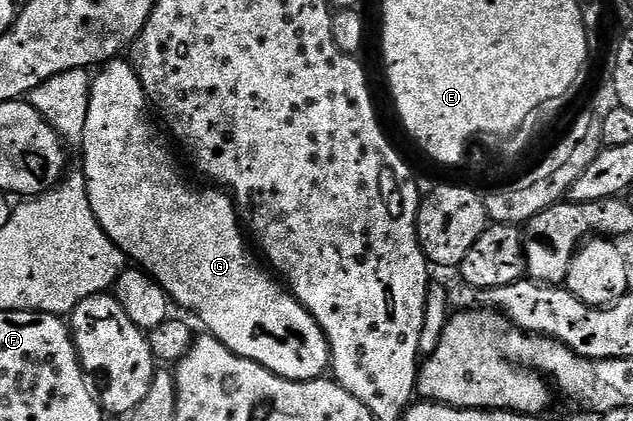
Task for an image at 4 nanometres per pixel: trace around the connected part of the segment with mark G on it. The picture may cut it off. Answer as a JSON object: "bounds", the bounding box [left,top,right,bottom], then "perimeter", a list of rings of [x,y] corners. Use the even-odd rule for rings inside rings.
{"bounds":[79,58,331,380],"perimeter":[[[114,58],[108,61],[98,72],[101,73],[99,73],[98,76],[94,75],[89,85],[87,126],[83,130],[83,138],[79,145],[79,151],[85,155],[83,171],[85,173],[85,185],[89,191],[89,197],[91,198],[91,208],[95,210],[95,218],[103,226],[105,233],[120,246],[121,251],[125,253],[126,257],[128,257],[134,265],[140,266],[144,271],[148,272],[153,279],[160,282],[163,286],[163,290],[169,295],[170,301],[172,301],[176,307],[178,304],[179,307],[186,308],[189,312],[194,312],[194,314],[205,323],[204,331],[219,342],[223,342],[223,346],[230,348],[235,355],[247,358],[251,362],[255,362],[259,366],[263,366],[272,372],[278,372],[280,376],[288,380],[322,379],[331,368],[329,339],[326,338],[324,330],[315,322],[313,315],[298,302],[297,297],[293,295],[292,291],[287,290],[286,285],[282,283],[280,279],[277,279],[278,281],[273,280],[274,273],[272,271],[269,271],[270,273],[264,272],[264,270],[257,265],[256,258],[249,253],[250,241],[247,239],[247,236],[247,241],[245,241],[245,236],[241,233],[240,226],[237,225],[239,209],[235,203],[234,197],[230,195],[228,191],[222,190],[217,186],[200,188],[199,185],[192,184],[192,182],[177,169],[176,158],[169,153],[168,146],[161,141],[161,136],[157,133],[156,126],[149,124],[149,112],[151,113],[149,97],[145,95],[145,88],[141,85],[141,79],[137,77],[136,68],[133,67],[128,59]]]}

